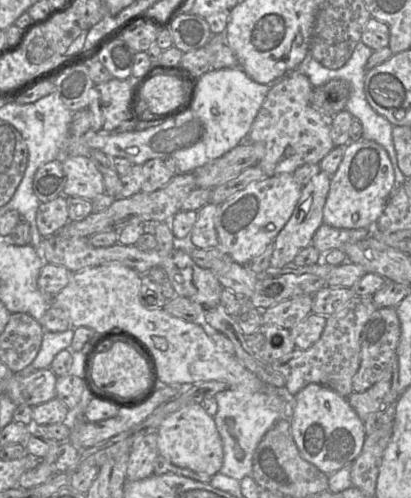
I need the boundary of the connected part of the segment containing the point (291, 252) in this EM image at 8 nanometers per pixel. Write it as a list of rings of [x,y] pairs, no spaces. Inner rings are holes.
[[[321,171],[302,188],[296,208],[284,228],[274,239],[274,252],[271,257],[271,269],[282,269],[293,264],[300,250],[312,244],[314,234],[324,223],[323,211],[331,185],[331,175]]]

